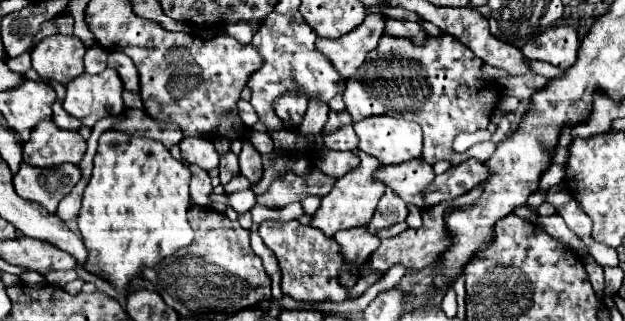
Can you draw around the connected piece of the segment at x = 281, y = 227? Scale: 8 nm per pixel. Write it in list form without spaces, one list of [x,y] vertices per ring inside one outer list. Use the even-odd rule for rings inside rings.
[[[265,220],[259,226],[259,236],[275,252],[279,260],[283,272],[281,288],[285,294],[293,296],[295,300],[309,300],[309,302],[321,302],[321,300],[343,302],[345,298],[349,298],[349,288],[343,288],[339,284],[339,272],[347,262],[335,238],[325,238],[321,230],[303,226],[299,220],[289,222]]]

